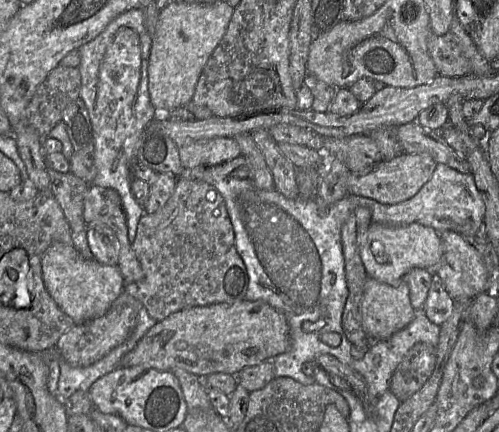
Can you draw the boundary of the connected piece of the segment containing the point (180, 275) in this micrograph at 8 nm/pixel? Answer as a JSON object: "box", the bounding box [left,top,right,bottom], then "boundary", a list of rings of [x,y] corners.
{"box":[123,178,249,322],"boundary":[[[178,178],[166,204],[155,213],[141,217],[131,247],[141,264],[144,277],[141,281],[125,284],[123,292],[139,300],[157,322],[183,309],[245,300],[249,284],[246,266],[236,250],[234,229],[225,201],[209,183]]]}

